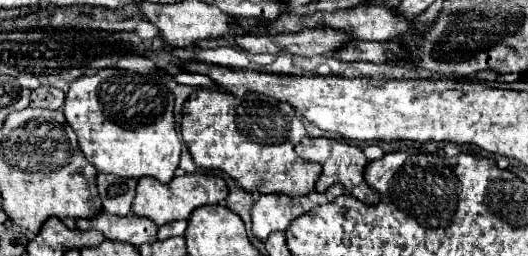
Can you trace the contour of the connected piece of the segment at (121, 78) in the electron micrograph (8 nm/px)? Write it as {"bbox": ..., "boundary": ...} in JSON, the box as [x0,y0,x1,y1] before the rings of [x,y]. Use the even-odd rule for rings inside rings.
{"bbox":[63,68,183,184],"boundary":[[[105,68],[71,84],[63,114],[79,138],[81,152],[99,172],[127,178],[153,176],[167,184],[179,166],[183,148],[175,130],[173,100],[167,80],[161,76]]]}

